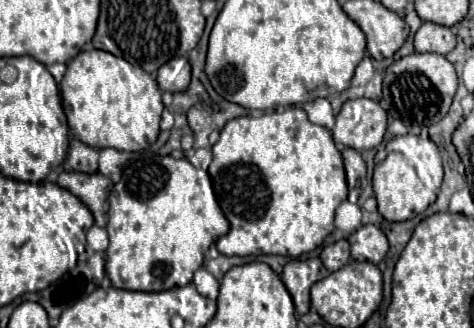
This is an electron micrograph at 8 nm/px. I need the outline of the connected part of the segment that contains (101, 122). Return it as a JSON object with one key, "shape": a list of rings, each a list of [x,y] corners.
{"shape":[[[104,50],[80,52],[68,62],[66,74],[60,82],[60,96],[72,134],[92,148],[116,148],[122,152],[136,152],[148,148],[158,138],[160,114],[164,110],[162,92],[148,72],[144,72],[140,66],[128,64],[124,58],[116,58],[114,54]]]}

